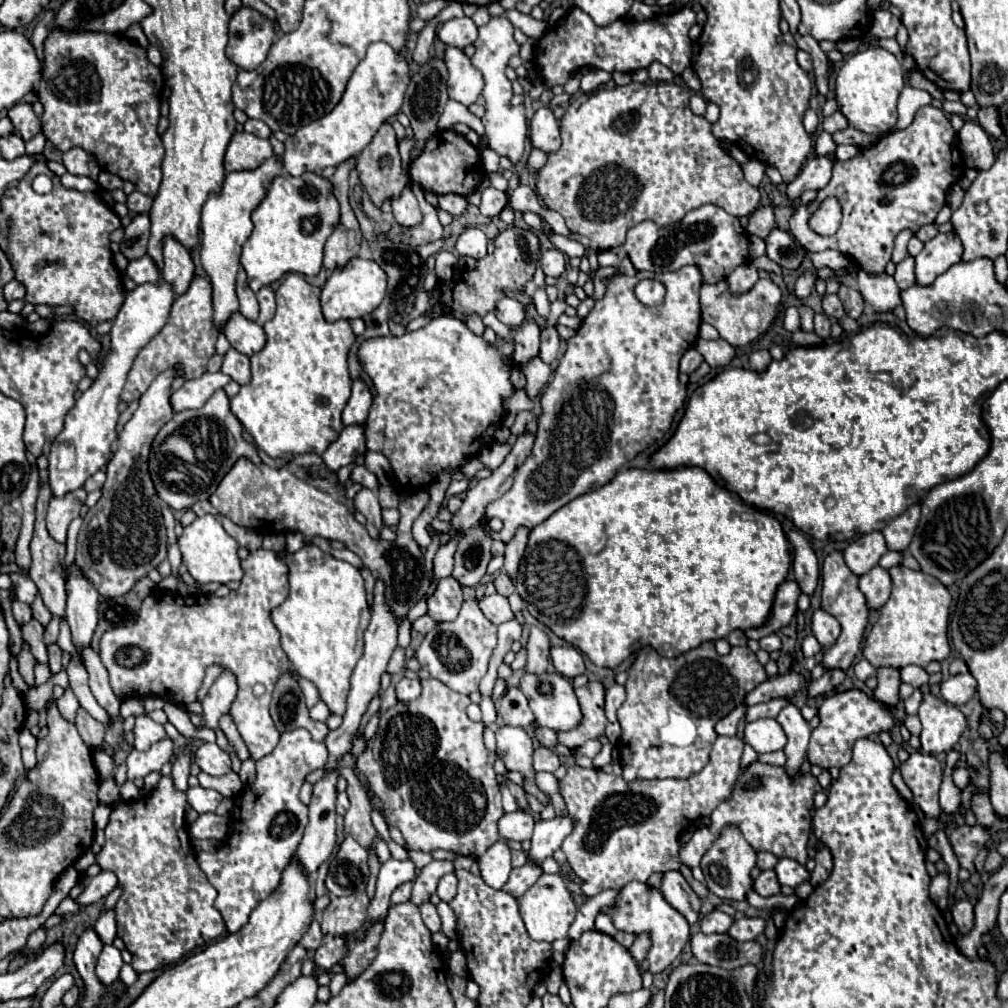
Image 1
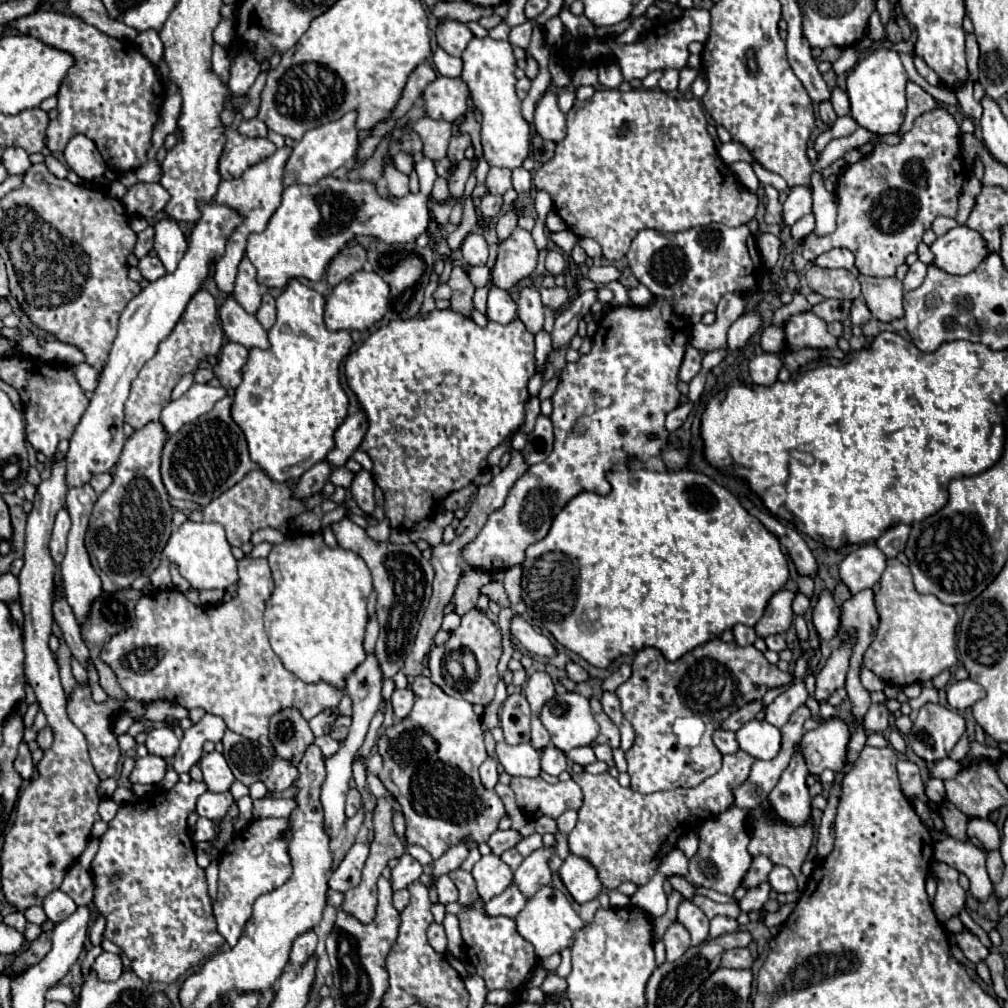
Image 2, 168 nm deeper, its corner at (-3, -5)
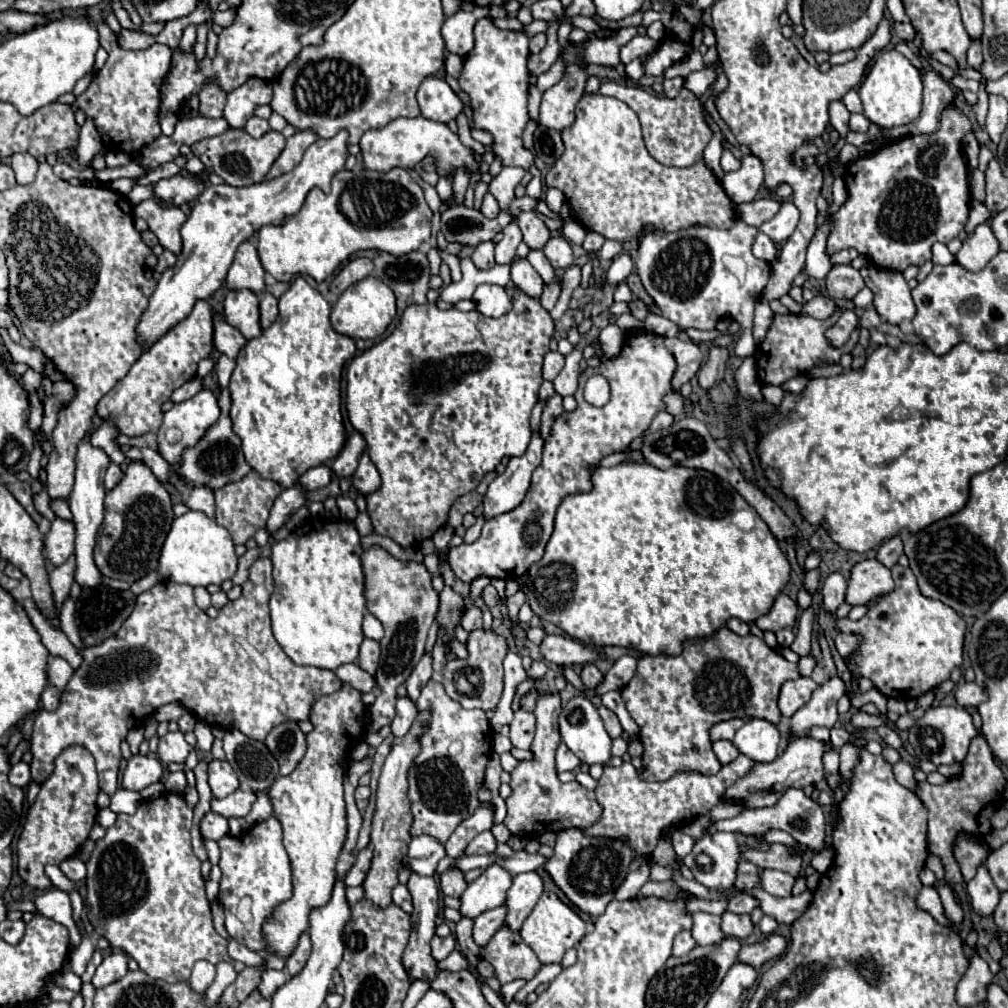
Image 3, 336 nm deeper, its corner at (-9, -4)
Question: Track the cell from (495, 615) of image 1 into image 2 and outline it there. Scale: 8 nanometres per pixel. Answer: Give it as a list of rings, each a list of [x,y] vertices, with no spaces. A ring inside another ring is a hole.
[[[514,616],[512,620],[512,628],[510,628],[512,636],[534,656],[546,656],[552,658],[558,654],[556,646],[548,640],[548,636],[544,636],[542,632],[536,632],[528,622],[524,622],[520,616]]]

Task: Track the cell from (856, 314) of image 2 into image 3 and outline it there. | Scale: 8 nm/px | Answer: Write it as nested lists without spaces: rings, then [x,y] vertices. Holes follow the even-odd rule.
[[[868,307],[864,309],[864,313],[860,315],[860,327],[866,327],[866,329],[872,329],[872,327],[878,327],[882,323],[880,315],[876,313],[874,307]]]

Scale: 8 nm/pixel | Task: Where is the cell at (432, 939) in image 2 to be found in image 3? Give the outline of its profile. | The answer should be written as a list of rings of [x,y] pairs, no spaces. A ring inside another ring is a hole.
[[[434,935],[434,937],[432,937],[432,957],[434,957],[436,961],[446,959],[446,957],[454,951],[454,945],[456,945],[456,941],[454,941],[452,935],[448,935],[448,937],[438,937],[438,935]]]

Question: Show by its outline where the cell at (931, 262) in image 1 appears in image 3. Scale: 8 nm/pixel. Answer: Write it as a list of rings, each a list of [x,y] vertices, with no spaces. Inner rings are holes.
[[[982,223],[976,227],[976,231],[972,235],[968,235],[962,241],[962,247],[958,249],[958,253],[954,257],[956,257],[956,263],[962,265],[966,271],[976,273],[976,271],[984,269],[998,251],[1000,251],[998,239],[994,237],[992,229],[986,223]]]

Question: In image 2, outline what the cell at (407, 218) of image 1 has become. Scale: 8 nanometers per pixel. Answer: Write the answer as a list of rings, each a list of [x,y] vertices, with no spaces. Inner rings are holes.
[[[334,176],[322,178],[314,186],[294,184],[284,188],[282,204],[270,218],[262,234],[250,234],[246,256],[258,270],[258,282],[268,288],[284,288],[292,278],[320,280],[330,264],[330,260],[356,236],[380,238],[388,244],[408,244],[414,242],[428,228],[428,196],[424,194],[406,194],[404,198],[380,196],[376,184],[368,180],[338,180]]]

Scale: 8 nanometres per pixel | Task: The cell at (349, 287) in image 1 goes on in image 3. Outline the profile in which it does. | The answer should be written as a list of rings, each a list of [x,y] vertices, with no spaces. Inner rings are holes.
[[[366,277],[354,285],[350,285],[336,301],[336,305],[332,307],[332,327],[342,333],[348,335],[352,339],[376,339],[380,337],[386,327],[390,325],[390,321],[396,315],[396,301],[394,301],[394,293],[392,289],[378,277]]]

